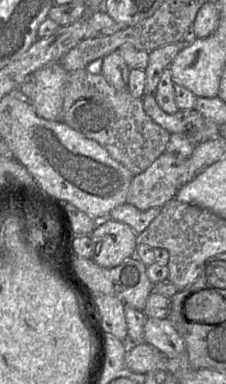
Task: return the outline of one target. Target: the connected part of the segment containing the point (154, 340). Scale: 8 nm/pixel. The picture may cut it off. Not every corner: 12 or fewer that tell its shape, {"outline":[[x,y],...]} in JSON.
{"outline":[[146,318],[143,342],[163,358],[185,352],[168,319]]}

